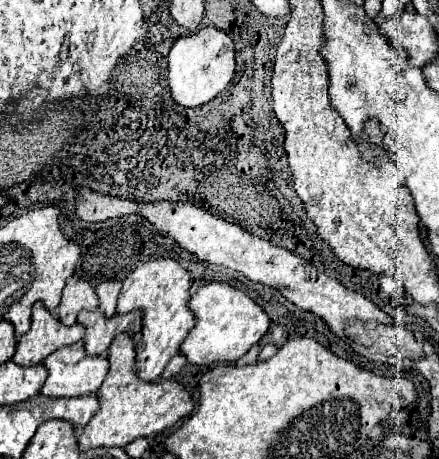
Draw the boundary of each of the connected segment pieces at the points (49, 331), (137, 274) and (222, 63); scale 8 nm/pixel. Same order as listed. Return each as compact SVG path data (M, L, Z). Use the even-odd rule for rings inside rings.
M34 304L30 330L18 340L12 362L20 366L42 364L46 356L80 342L82 336L84 328L80 328L80 324L64 326L42 304Z
M158 258L144 262L134 272L130 272L120 290L116 314L128 314L134 310L142 310L142 338L136 344L136 374L144 382L156 382L170 362L172 356L180 354L180 344L184 336L192 330L194 316L188 312L188 298L192 276L174 260Z
M202 28L192 36L178 38L168 54L170 96L184 108L196 108L220 94L234 76L234 44L228 34L216 28Z

